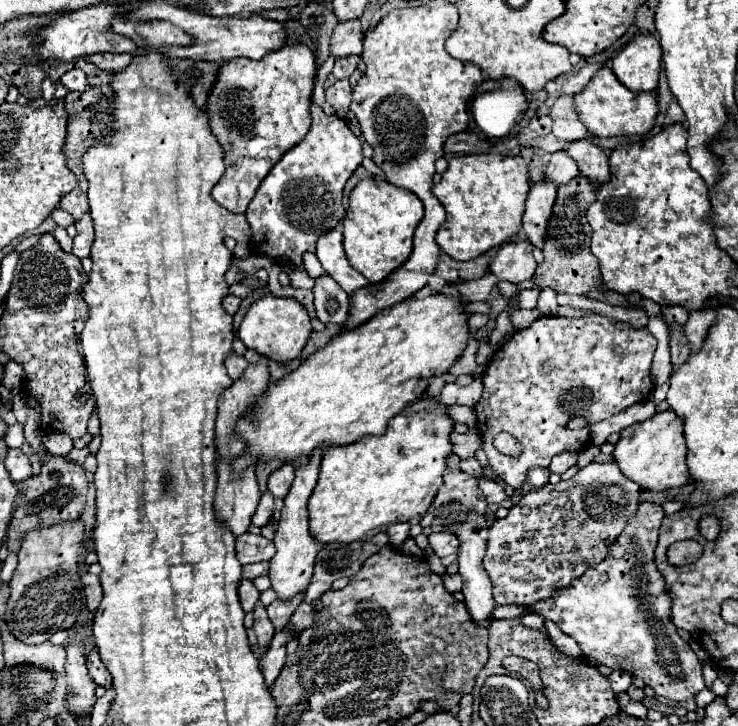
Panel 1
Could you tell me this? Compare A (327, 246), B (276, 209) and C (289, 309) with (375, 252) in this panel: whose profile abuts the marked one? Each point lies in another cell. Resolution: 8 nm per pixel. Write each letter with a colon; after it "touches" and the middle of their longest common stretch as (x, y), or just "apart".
A: touches (347, 258)
B: touches (342, 217)
C: apart

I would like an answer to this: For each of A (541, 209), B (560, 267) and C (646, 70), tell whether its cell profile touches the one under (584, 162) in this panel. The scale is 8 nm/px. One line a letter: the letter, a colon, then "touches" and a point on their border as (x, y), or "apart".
A: apart
B: touches (588, 178)
C: apart

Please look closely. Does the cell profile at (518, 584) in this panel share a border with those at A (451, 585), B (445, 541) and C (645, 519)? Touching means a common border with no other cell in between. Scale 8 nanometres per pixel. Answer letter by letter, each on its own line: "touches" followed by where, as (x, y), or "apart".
A: apart
B: apart
C: touches (590, 567)

